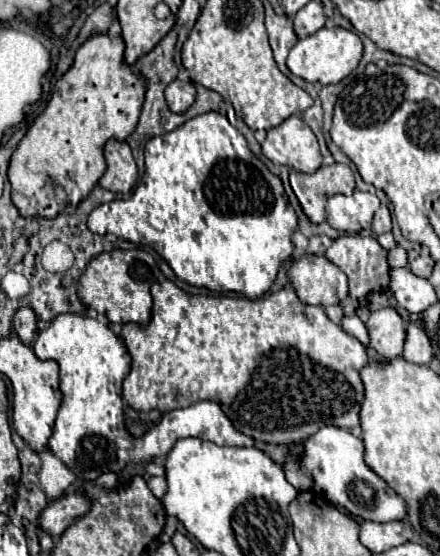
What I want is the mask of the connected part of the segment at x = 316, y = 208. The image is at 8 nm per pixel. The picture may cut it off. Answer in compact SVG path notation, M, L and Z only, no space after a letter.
M338 163L330 166L323 165L313 174L301 174L291 170L289 182L311 224L325 222L327 198L339 194L338 184L342 185L340 188L342 192L345 190L347 196L353 194L356 186L352 169Z

